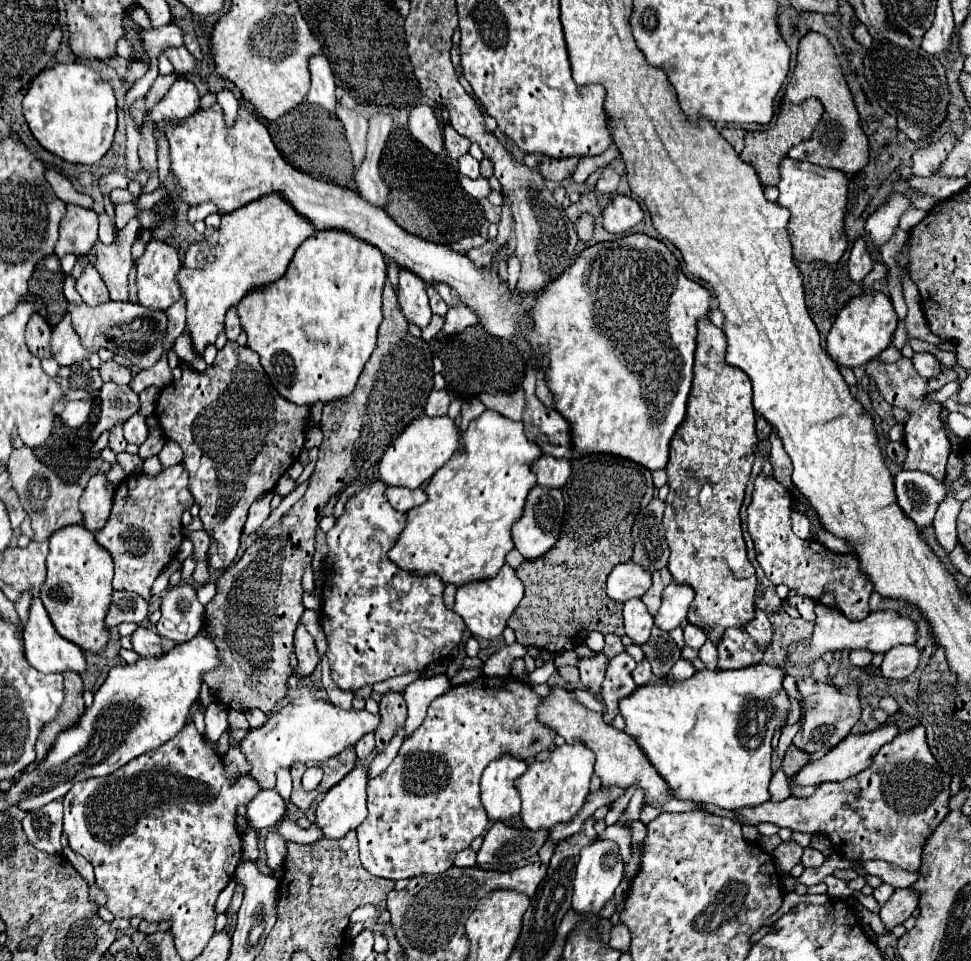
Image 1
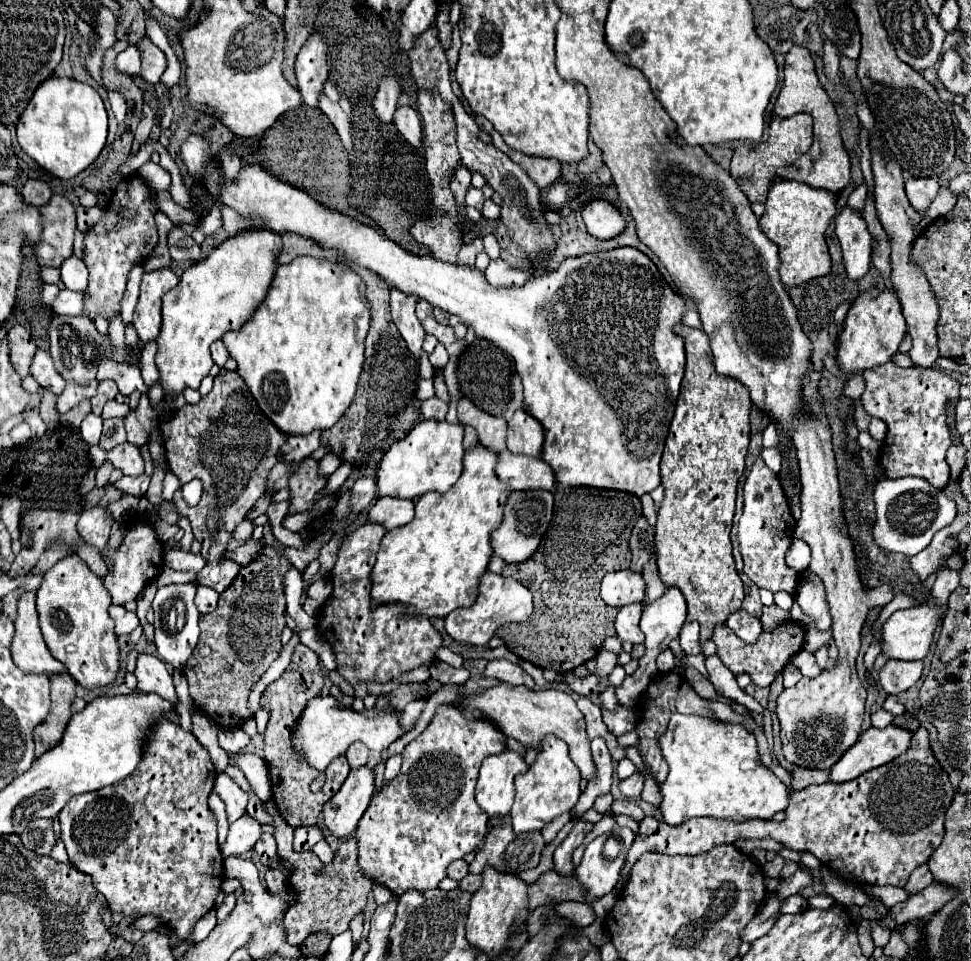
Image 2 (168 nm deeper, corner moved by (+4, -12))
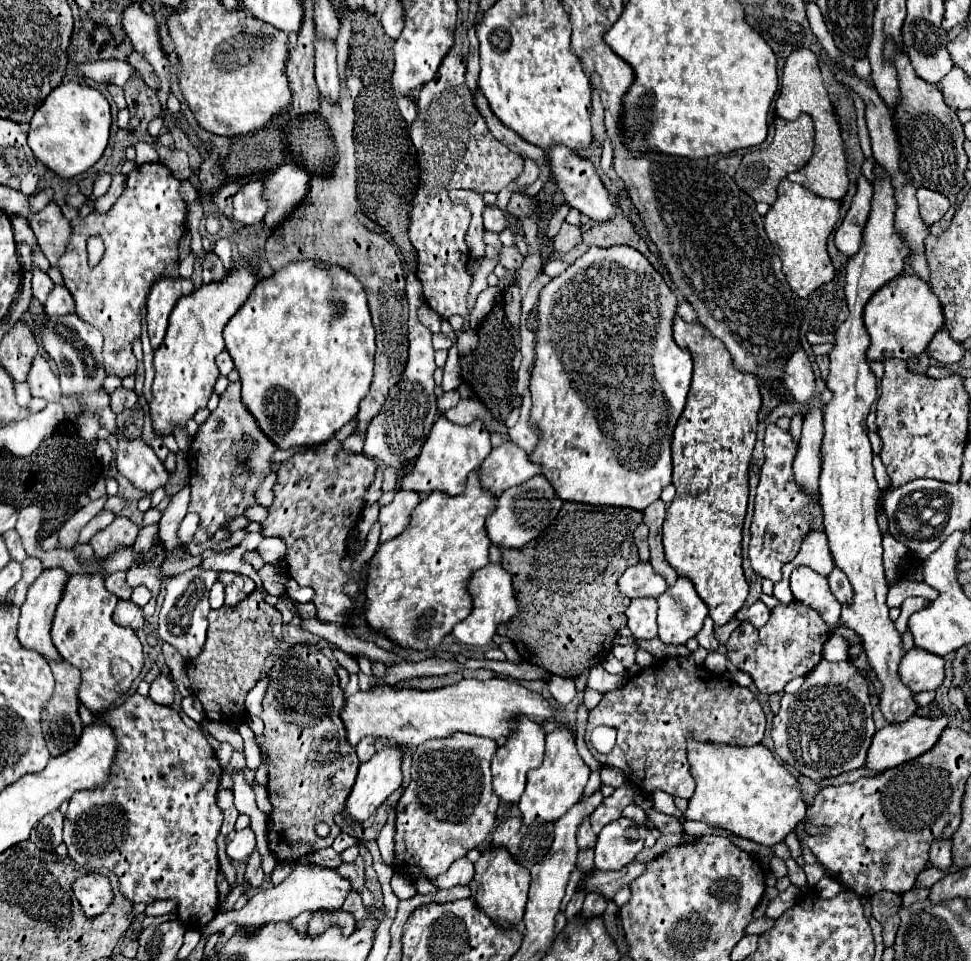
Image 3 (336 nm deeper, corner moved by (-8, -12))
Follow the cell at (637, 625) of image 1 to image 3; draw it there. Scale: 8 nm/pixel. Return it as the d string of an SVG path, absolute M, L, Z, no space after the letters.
M653 597L631 599L629 607L625 609L627 627L631 629L633 637L639 639L653 639L657 637L657 601Z

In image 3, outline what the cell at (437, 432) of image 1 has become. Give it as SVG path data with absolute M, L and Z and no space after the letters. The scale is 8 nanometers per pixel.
M443 417L431 429L417 461L409 467L401 477L401 489L413 489L417 493L433 493L441 491L445 495L461 495L465 489L465 479L471 471L479 469L483 459L491 453L489 431L483 421L473 421L471 425L455 425Z

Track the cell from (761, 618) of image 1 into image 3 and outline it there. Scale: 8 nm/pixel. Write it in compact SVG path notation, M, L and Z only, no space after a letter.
M755 601L753 605L739 609L735 617L737 617L739 621L749 621L749 623L753 623L755 627L759 627L759 625L767 623L767 619L769 619L769 607L767 607L763 601Z

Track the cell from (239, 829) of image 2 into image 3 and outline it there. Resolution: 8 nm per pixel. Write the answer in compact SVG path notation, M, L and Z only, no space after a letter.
M249 827L237 831L235 837L227 843L227 855L237 861L247 861L253 849L255 849L255 833Z

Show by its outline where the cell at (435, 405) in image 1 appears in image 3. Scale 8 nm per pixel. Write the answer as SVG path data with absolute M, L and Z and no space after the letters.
M459 389L445 391L445 393L443 393L443 395L437 399L437 407L439 407L441 411L447 411L447 409L455 407L455 405L459 403L459 399L461 399L461 395L459 395Z

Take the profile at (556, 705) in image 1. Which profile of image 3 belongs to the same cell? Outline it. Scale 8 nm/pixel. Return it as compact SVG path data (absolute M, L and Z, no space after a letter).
M495 677L491 681L463 679L457 685L433 689L433 691L415 691L415 689L397 689L397 687L373 687L369 691L359 691L351 699L347 699L341 719L347 729L347 739L355 747L363 737L387 737L397 745L407 749L415 749L427 739L445 739L453 733L471 733L479 737L499 739L509 735L509 725L515 715L525 713L535 723L543 723L549 717L561 715L551 709L551 705L539 695L513 679Z

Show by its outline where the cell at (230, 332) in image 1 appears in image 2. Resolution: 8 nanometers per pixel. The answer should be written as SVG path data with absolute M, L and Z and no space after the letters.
M217 339L217 341L211 345L211 357L213 357L213 361L215 361L219 367L223 367L225 361L229 359L229 351L225 349L225 345L223 345L221 339Z

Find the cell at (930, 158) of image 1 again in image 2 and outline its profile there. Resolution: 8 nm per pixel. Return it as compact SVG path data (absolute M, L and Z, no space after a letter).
M911 177L905 181L905 191L911 205L921 213L935 199L939 191L939 181L935 177Z

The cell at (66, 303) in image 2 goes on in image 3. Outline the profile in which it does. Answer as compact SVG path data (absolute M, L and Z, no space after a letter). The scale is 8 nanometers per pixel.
M55 285L45 301L45 313L49 317L59 317L75 311L75 303L71 299L71 293L63 285Z

